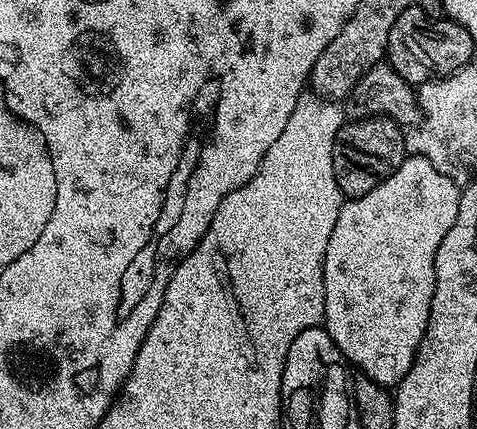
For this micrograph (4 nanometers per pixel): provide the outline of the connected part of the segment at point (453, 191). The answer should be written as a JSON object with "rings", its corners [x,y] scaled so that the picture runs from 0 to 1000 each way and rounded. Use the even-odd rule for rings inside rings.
{"rings":[[[866,357],[849,368],[786,441],[751,464],[717,471],[694,562],[686,562],[681,639],[681,739],[677,760],[717,830],[751,855],[767,883],[809,907],[830,904],[862,860],[887,776],[895,767],[912,683],[912,599],[937,534],[954,524],[966,445],[904,375]]]}

